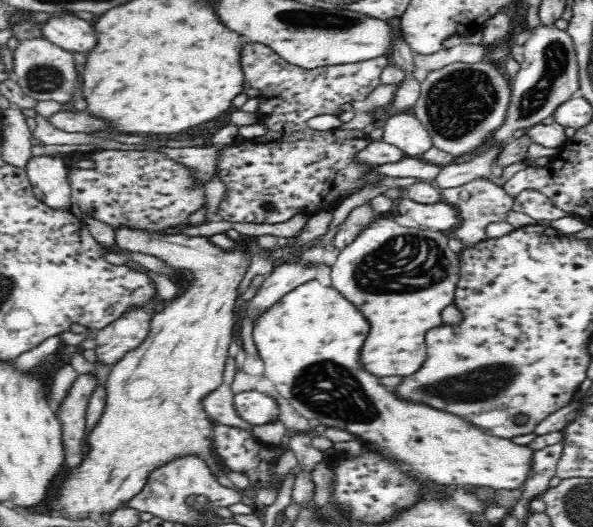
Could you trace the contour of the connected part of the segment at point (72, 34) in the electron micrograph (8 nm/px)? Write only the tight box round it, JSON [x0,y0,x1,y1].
[41,16,98,53]

